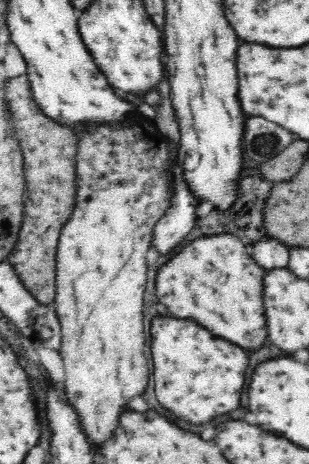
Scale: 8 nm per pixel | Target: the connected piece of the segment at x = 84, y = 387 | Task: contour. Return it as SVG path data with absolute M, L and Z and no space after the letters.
M137 112L127 119L121 129L111 129L106 125L87 127L85 135L78 138L78 153L75 180L77 180L77 205L73 211L73 219L61 229L59 243L56 253L56 297L51 306L57 316L59 316L62 339L60 343L60 355L63 360L65 371L64 393L68 403L75 410L80 431L86 435L86 440L95 447L101 447L105 441L115 437L115 431L119 427L119 417L127 411L127 405L131 403L133 397L143 395L149 383L149 359L145 357L145 347L147 347L147 333L145 333L145 323L143 323L143 295L145 295L145 283L147 283L147 266L145 266L145 255L150 248L150 241L153 228L157 225L165 211L171 205L168 195L168 152L167 145L162 140L156 125L149 120L145 120Z

